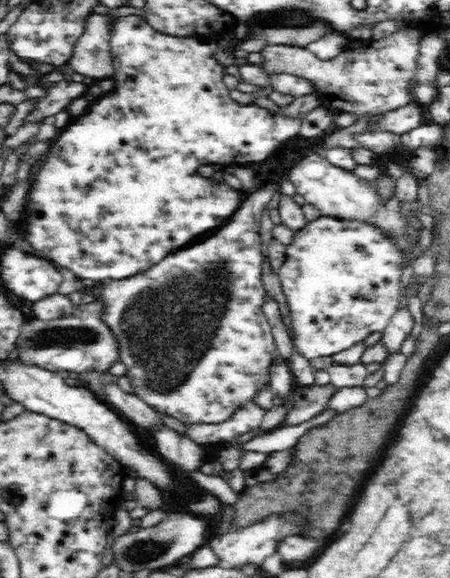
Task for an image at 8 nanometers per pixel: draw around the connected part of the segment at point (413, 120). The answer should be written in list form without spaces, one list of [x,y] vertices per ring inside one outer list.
[[[414,102],[384,115],[380,122],[376,123],[376,127],[368,126],[366,130],[390,130],[397,134],[403,134],[428,123],[431,123],[431,119],[426,105]]]

